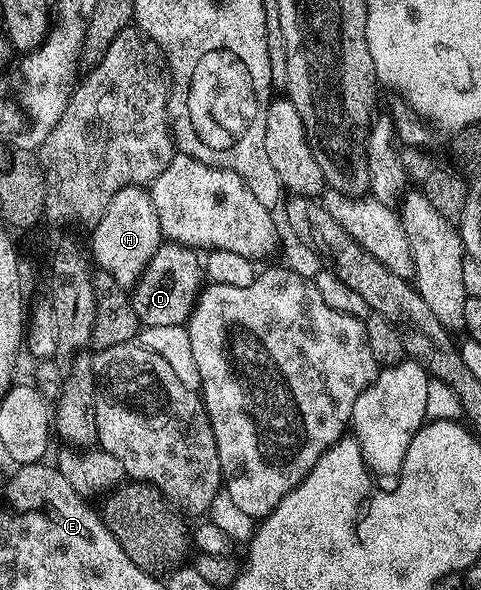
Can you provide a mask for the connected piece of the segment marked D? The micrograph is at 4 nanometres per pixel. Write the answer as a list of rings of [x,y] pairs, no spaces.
[[[163,243],[149,260],[149,268],[145,270],[137,284],[132,286],[131,296],[135,315],[140,319],[142,326],[185,325],[189,316],[193,314],[193,306],[201,296],[202,288],[202,258],[187,245]]]

